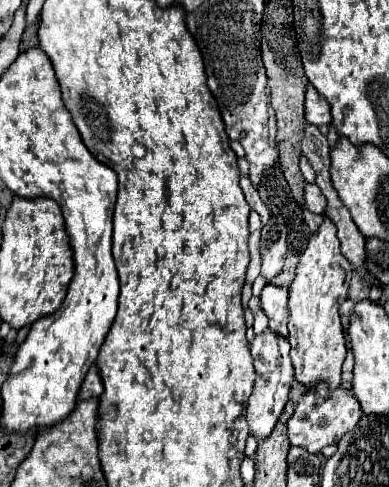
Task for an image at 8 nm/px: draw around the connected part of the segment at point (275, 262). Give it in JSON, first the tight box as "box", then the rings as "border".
{"box":[260,216,288,282],"border":[[[272,216],[260,232],[260,254],[262,254],[262,276],[266,282],[272,282],[284,268],[287,255],[288,230],[286,220],[282,216]]]}

